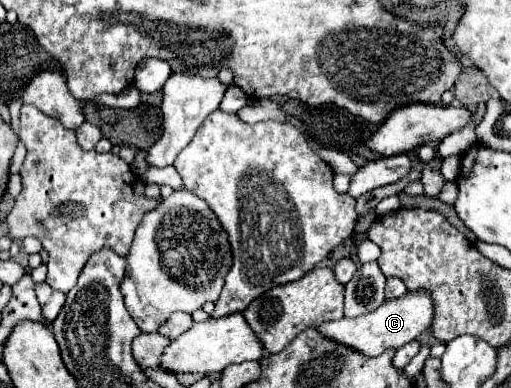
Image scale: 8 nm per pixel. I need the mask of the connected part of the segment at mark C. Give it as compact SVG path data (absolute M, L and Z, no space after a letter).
M406 293L400 299L382 303L376 311L372 311L368 315L360 315L356 319L342 317L338 321L322 323L316 329L322 337L336 341L336 343L342 343L350 349L356 349L356 351L364 353L364 357L378 357L388 347L400 349L402 345L414 341L420 333L428 331L432 315L434 315L434 307L432 307L432 297L428 297L428 293Z

